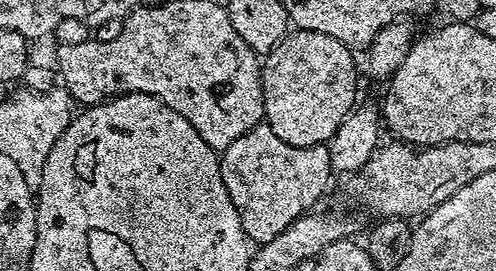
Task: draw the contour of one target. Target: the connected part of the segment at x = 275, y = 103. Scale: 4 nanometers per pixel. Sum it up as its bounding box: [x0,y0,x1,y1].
[261,29,358,147]

